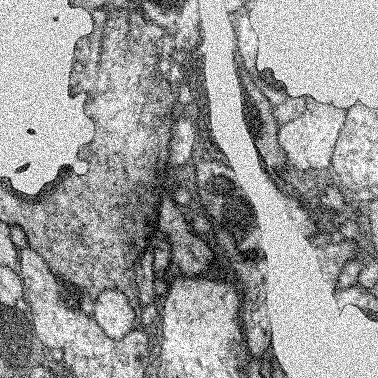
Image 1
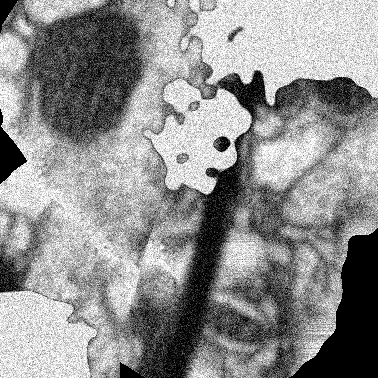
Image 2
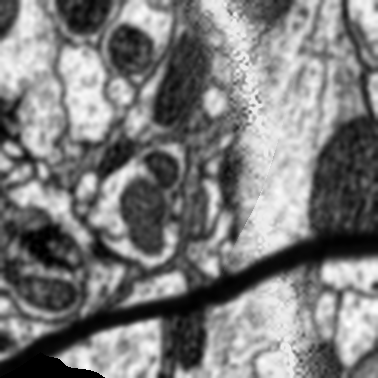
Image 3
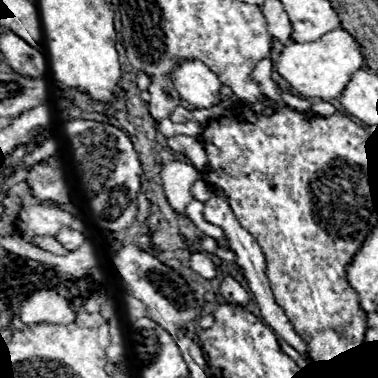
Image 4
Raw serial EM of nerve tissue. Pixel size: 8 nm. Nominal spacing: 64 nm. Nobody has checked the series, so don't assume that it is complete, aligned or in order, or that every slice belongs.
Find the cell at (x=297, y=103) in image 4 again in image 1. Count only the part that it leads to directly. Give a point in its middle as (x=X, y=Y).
(x=114, y=373)

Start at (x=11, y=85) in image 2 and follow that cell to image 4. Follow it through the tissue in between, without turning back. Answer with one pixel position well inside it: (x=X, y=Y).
(x=365, y=95)

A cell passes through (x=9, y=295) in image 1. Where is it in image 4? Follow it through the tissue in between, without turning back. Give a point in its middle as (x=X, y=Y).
(x=279, y=27)

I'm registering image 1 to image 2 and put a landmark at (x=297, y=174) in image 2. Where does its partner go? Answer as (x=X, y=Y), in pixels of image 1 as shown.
(x=329, y=142)

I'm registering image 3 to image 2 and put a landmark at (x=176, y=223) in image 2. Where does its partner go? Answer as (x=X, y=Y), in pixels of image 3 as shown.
(x=206, y=258)

